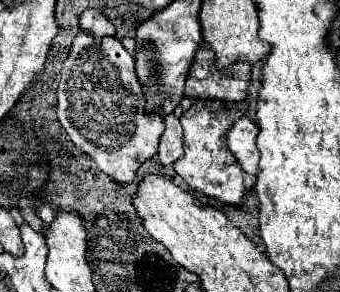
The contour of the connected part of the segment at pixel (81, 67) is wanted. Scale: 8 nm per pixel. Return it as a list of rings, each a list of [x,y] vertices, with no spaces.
[[[82,31],[74,35],[70,53],[62,65],[62,79],[56,89],[56,115],[70,141],[84,151],[100,171],[120,185],[128,185],[136,179],[138,167],[156,153],[164,131],[158,113],[144,113],[144,95],[134,73],[132,55],[116,37],[94,41],[90,33]]]

